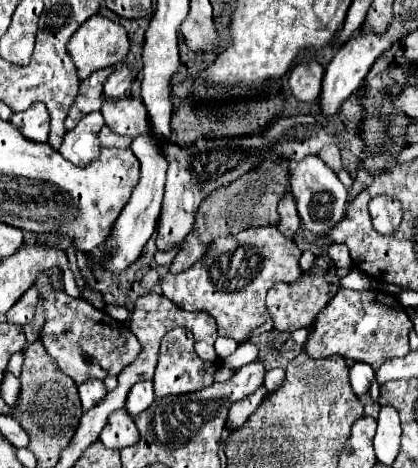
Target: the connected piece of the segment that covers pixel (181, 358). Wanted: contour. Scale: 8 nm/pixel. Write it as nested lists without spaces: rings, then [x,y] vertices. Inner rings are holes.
[[[183,327],[171,329],[163,337],[161,347],[159,347],[159,363],[157,363],[157,371],[155,371],[155,381],[153,381],[157,397],[193,393],[203,387],[209,387],[213,383],[213,373],[217,371],[217,365],[215,363],[207,365],[205,361],[199,361],[193,345],[195,345],[195,339],[193,339],[191,331],[187,331]]]

